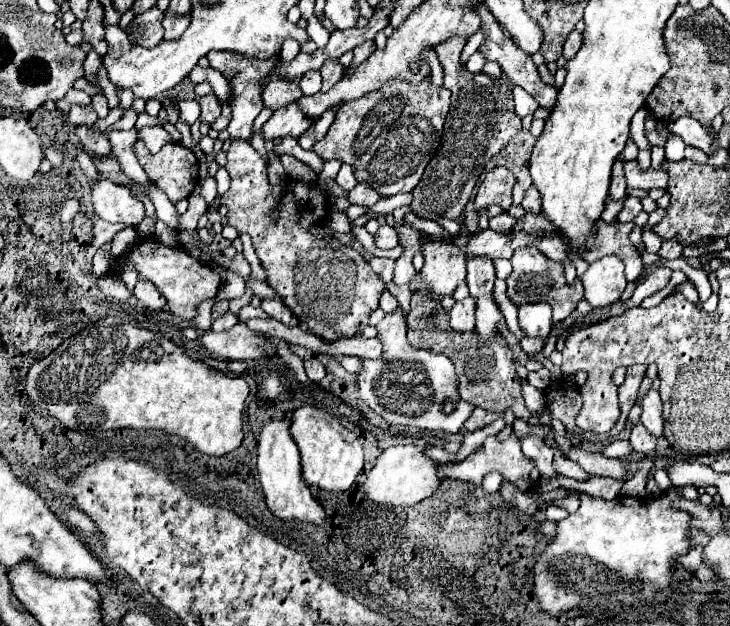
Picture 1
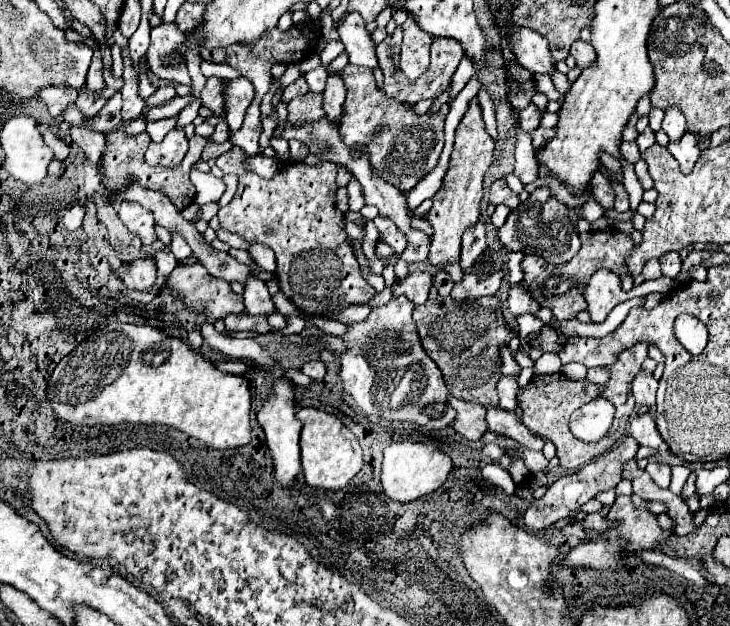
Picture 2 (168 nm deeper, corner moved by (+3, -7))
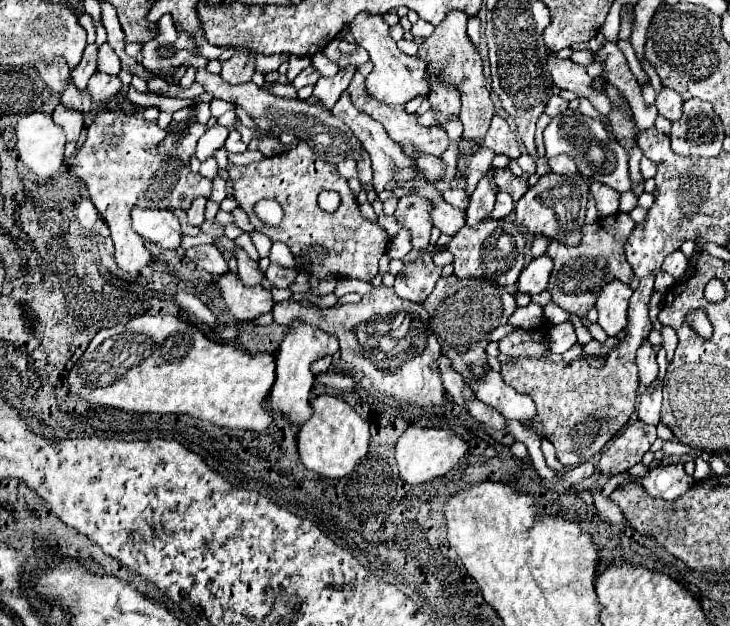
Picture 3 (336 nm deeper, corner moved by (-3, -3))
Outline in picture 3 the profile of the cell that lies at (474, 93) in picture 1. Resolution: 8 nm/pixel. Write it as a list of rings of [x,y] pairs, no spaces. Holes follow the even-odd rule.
[[[553,96],[551,100],[549,100],[549,104],[545,106],[545,114],[549,114],[551,118],[555,116],[555,114],[559,114],[559,112],[563,112],[567,108],[567,102],[561,98],[561,96]]]

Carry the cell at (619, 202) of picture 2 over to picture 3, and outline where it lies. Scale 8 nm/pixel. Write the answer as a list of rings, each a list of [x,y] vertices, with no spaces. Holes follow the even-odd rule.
[[[567,108],[565,112],[561,112],[559,116],[555,116],[551,120],[551,124],[543,132],[543,138],[545,138],[547,158],[553,158],[557,154],[567,154],[577,162],[579,170],[583,170],[585,176],[589,176],[597,182],[603,182],[621,194],[631,190],[627,152],[623,150],[623,146],[619,146],[619,142],[609,140],[609,134],[599,120],[587,118],[579,110]]]

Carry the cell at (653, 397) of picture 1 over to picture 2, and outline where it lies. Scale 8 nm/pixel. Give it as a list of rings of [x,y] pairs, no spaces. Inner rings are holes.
[[[639,370],[633,380],[633,396],[637,404],[647,404],[651,410],[655,406],[655,392],[657,392],[657,380],[653,374],[647,374],[645,370]]]

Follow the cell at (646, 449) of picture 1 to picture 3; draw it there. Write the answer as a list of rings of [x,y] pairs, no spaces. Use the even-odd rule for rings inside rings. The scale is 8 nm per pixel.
[[[655,380],[645,390],[645,394],[641,396],[637,414],[639,414],[639,420],[657,426],[659,424],[659,412],[661,412],[661,384],[659,384],[659,380]]]

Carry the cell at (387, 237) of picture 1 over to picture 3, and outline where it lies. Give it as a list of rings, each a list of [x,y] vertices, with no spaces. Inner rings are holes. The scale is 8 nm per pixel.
[[[417,194],[399,198],[399,204],[397,204],[393,216],[403,228],[407,228],[411,232],[413,248],[421,250],[429,244],[429,230],[433,228],[429,212],[431,212],[431,204]]]

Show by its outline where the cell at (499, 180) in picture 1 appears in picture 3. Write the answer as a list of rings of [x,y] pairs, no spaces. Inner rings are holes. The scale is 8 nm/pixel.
[[[499,170],[499,174],[495,176],[495,182],[497,182],[499,190],[511,194],[511,198],[515,202],[529,190],[527,182],[523,178],[519,178],[519,176],[513,176],[509,170]]]

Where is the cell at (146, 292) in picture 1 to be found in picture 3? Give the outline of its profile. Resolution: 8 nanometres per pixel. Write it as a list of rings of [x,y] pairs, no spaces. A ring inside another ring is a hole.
[[[99,114],[87,128],[87,140],[71,160],[71,168],[87,184],[89,196],[111,230],[115,244],[115,262],[129,276],[137,278],[145,266],[153,260],[143,246],[143,238],[131,230],[131,208],[183,208],[187,210],[197,196],[209,198],[211,180],[201,174],[191,174],[189,168],[169,156],[157,154],[157,144],[169,134],[181,130],[185,124],[173,124],[169,130],[161,130],[155,122],[147,122],[141,114]]]

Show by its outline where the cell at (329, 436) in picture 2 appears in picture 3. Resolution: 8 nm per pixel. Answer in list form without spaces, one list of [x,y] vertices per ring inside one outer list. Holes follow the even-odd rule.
[[[317,396],[311,402],[313,416],[305,422],[297,436],[297,450],[307,470],[317,472],[325,478],[343,478],[367,456],[369,448],[369,426],[361,416],[343,400],[335,396]]]

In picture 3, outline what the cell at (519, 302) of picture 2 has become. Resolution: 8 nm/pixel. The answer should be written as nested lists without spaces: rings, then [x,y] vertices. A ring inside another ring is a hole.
[[[547,254],[539,256],[537,260],[531,260],[521,276],[519,276],[519,282],[517,282],[517,290],[523,292],[523,294],[541,294],[545,288],[547,288],[547,280],[549,280],[549,274],[551,274],[551,268],[553,268],[553,262]]]

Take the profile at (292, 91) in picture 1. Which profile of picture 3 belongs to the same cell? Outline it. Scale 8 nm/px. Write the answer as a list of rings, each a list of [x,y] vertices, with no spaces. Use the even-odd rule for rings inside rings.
[[[309,66],[309,68],[305,68],[295,80],[293,80],[293,86],[299,90],[299,88],[303,88],[303,86],[315,86],[315,82],[321,78],[321,74],[313,68],[313,66]]]

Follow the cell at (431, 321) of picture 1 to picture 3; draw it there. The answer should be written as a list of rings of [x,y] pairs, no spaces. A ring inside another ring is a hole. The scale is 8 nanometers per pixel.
[[[455,276],[439,278],[435,290],[423,302],[423,306],[431,316],[429,324],[441,344],[441,354],[447,354],[447,358],[451,358],[455,372],[459,372],[465,382],[477,376],[481,378],[487,374],[487,370],[491,370],[485,352],[489,344],[489,332],[501,324],[507,324],[517,308],[515,296],[509,288],[487,280],[457,280]]]

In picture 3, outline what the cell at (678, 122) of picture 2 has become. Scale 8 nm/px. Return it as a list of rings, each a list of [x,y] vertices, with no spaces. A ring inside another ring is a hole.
[[[665,88],[657,96],[655,106],[657,106],[659,114],[665,116],[671,122],[677,122],[679,120],[679,114],[683,114],[683,100],[681,100],[681,96],[675,90],[669,90],[669,88]]]

